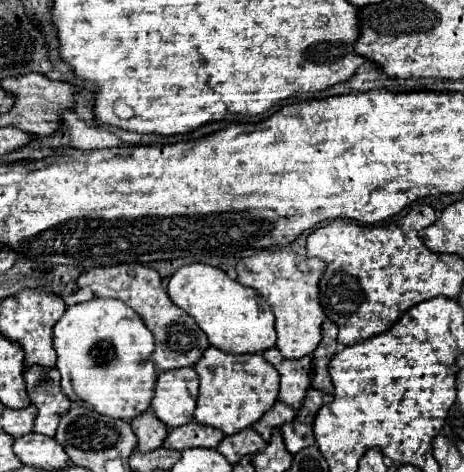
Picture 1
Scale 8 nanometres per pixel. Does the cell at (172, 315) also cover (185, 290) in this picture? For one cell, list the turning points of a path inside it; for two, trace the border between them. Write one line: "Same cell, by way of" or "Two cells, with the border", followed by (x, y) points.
Two cells, with the border (166, 288), (169, 298), (179, 308), (187, 312), (199, 325), (204, 335), (207, 335), (210, 345)

